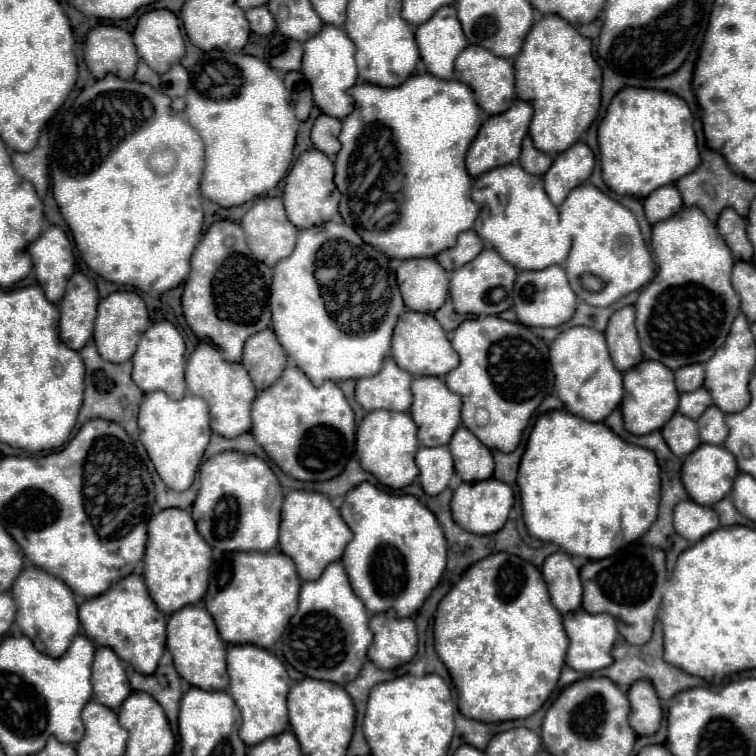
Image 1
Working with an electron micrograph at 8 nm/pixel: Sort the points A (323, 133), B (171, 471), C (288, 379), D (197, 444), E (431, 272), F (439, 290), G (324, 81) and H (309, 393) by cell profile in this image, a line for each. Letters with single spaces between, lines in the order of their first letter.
A
B D
C H
E F
G

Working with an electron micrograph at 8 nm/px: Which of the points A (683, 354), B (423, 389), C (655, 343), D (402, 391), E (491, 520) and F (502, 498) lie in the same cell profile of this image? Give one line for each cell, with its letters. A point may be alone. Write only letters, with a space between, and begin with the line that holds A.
A C
B
D
E F

